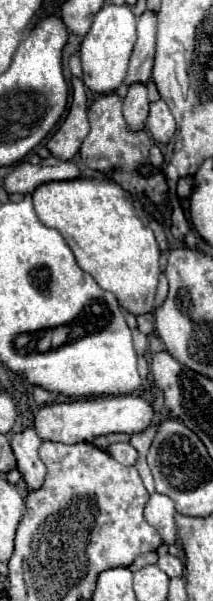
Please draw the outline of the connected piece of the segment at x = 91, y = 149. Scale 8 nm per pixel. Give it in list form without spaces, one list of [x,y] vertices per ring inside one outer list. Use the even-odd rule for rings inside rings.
[[[116,92],[100,96],[88,108],[88,120],[90,120],[90,132],[80,146],[82,162],[90,170],[102,172],[108,178],[112,178],[116,184],[126,188],[132,196],[144,194],[154,204],[162,204],[164,198],[166,198],[166,192],[168,192],[166,176],[162,172],[154,172],[154,174],[148,174],[148,176],[140,172],[140,168],[144,164],[150,164],[148,162],[148,150],[150,150],[152,142],[150,142],[150,136],[146,134],[146,130],[134,132],[126,126],[126,120],[122,116],[122,98]]]

